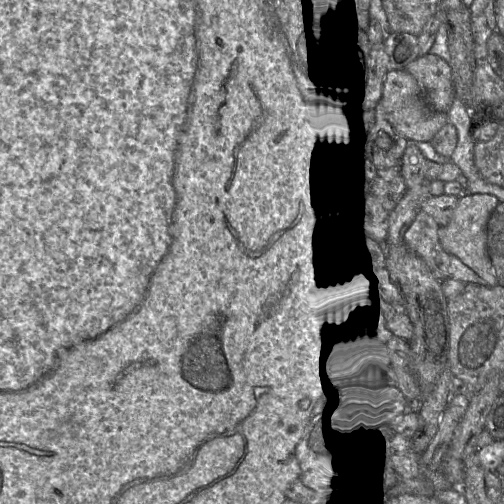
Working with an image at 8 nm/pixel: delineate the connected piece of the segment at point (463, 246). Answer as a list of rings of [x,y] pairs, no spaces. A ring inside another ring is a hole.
[[[462,194],[457,198],[448,224],[438,229],[438,239],[443,251],[457,257],[484,280],[487,286],[498,285],[486,249],[486,224],[498,202],[496,197],[489,194]]]

